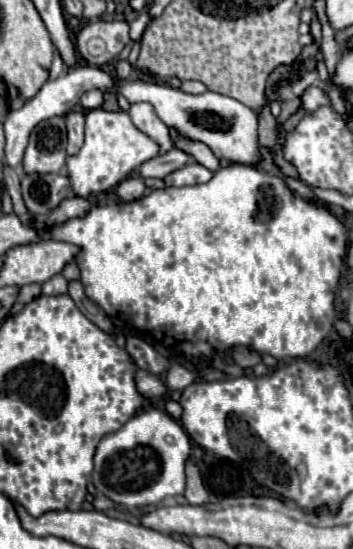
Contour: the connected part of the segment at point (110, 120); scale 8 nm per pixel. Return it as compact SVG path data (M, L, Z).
M92 109L86 113L86 135L82 149L66 159L70 187L78 197L106 193L108 189L116 187L120 181L130 177L134 169L138 169L142 163L156 155L158 145L134 127L126 111Z

